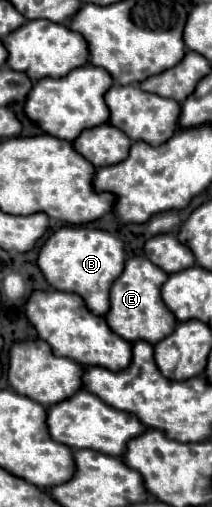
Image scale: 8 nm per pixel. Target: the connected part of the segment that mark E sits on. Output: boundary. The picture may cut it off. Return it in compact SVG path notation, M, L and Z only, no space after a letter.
M131 257L125 263L121 277L111 287L111 307L105 315L107 325L125 341L147 341L151 345L165 339L175 329L175 319L161 299L161 285L167 281L167 273L155 267L147 257Z

